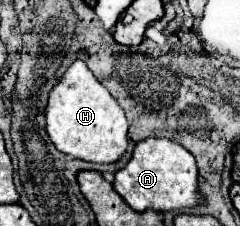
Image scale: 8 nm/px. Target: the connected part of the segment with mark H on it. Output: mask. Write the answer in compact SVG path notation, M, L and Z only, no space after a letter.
M76 60L50 92L46 108L46 132L56 150L96 164L118 162L128 150L128 120L116 98L96 80L82 60Z

